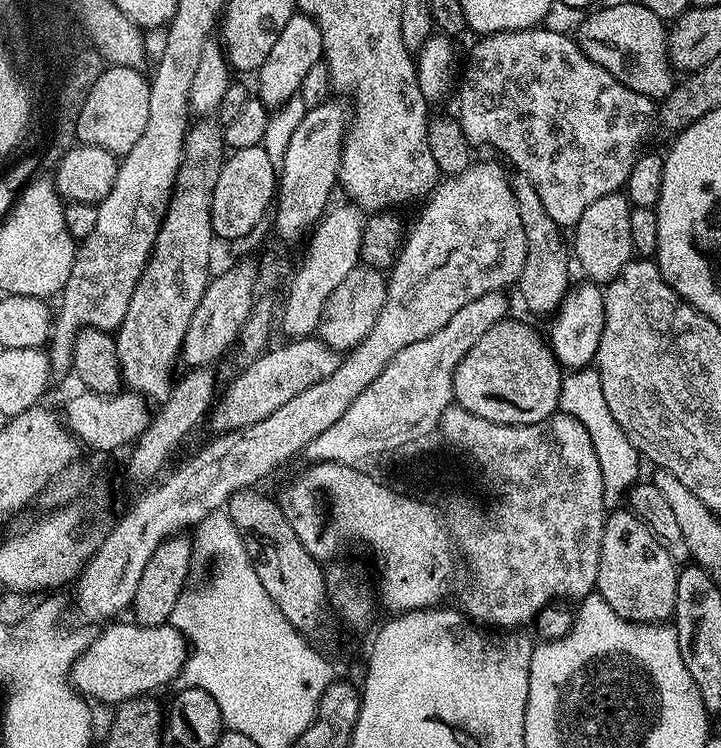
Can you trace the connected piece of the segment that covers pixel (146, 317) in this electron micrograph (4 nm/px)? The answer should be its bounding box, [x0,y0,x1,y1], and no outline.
[114,119,226,404]

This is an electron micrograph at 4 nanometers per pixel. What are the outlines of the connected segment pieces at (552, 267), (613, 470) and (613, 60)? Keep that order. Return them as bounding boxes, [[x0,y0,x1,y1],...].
[[510,174,570,314],[559,369,640,480],[574,2,678,102]]

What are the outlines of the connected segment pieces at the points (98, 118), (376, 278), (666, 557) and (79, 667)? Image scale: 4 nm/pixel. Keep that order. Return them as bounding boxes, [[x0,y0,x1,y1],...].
[[77,66,150,158],[318,264,388,354],[595,510,678,624],[70,622,190,706]]

